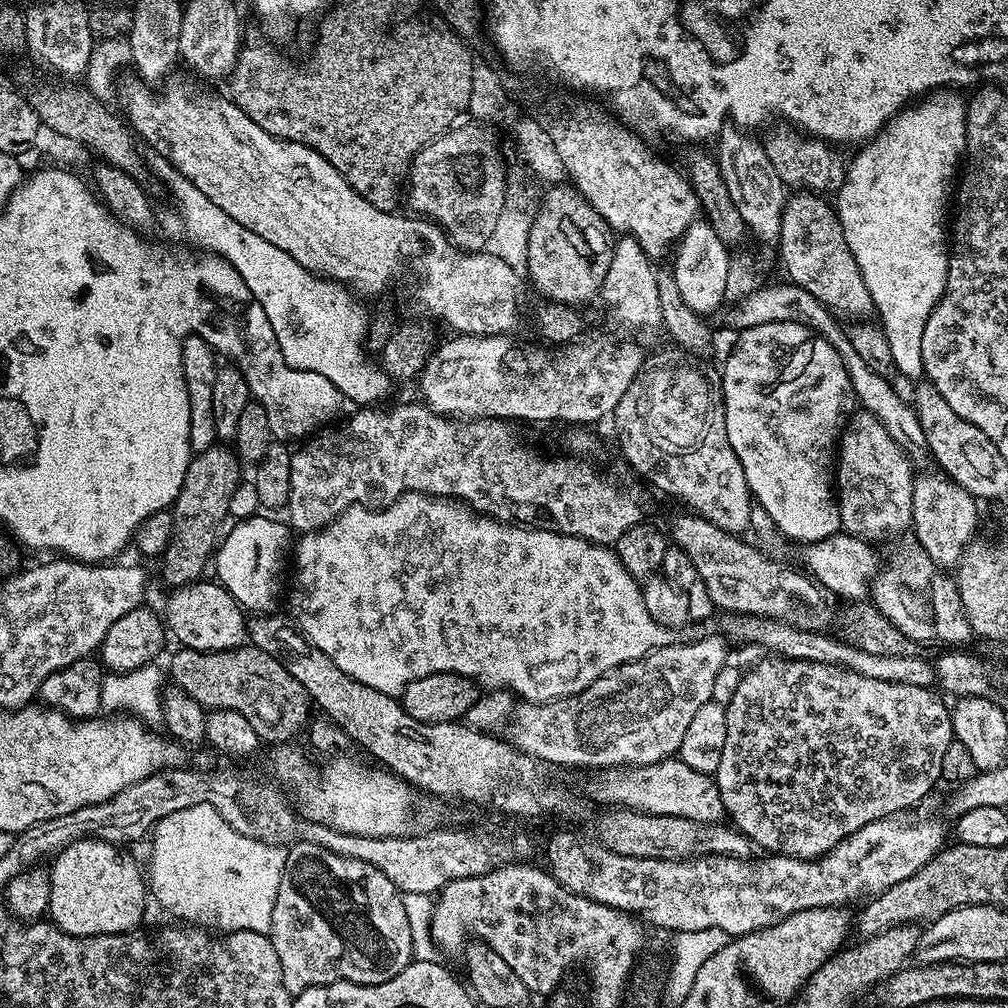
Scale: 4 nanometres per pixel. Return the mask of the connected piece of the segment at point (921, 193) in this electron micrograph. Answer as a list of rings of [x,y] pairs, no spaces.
[[[956,90],[930,92],[905,106],[878,135],[857,151],[861,152],[849,162],[844,172],[844,185],[834,199],[834,209],[846,243],[861,268],[878,323],[886,334],[886,342],[890,342],[894,366],[901,377],[904,375],[911,382],[919,381],[924,376],[922,330],[926,330],[926,322],[946,286],[950,255],[950,240],[946,235],[950,189],[966,155],[964,147],[967,137],[968,105],[965,97]]]

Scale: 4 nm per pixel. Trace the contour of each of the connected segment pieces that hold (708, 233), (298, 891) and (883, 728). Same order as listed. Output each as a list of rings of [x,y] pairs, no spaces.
[[[698,218],[680,236],[674,248],[676,261],[670,264],[674,274],[674,282],[678,282],[678,294],[682,294],[682,302],[690,306],[690,310],[707,314],[725,303],[726,274],[730,263],[730,250],[714,232],[714,226],[707,219]]]
[[[314,842],[293,844],[285,851],[284,869],[278,886],[278,898],[274,902],[270,935],[274,950],[278,950],[278,962],[282,962],[282,982],[286,982],[286,990],[293,994],[310,986],[322,986],[343,980],[355,984],[381,984],[394,978],[394,974],[406,970],[406,966],[413,961],[410,923],[403,906],[403,895],[396,889],[394,882],[390,882],[390,878],[386,878],[386,874],[382,874],[378,866],[370,866],[370,862],[362,862],[358,858],[346,858],[342,854],[334,854],[334,850],[326,850],[326,846],[318,846]]]
[[[764,658],[760,660],[740,681],[732,692],[732,701],[726,704],[726,742],[722,745],[721,762],[714,773],[714,779],[727,819],[736,831],[747,836],[757,849],[778,856],[789,856],[799,860],[816,860],[824,856],[838,842],[842,842],[850,834],[862,830],[875,820],[887,820],[897,814],[904,814],[907,808],[915,806],[919,800],[928,796],[928,791],[935,784],[941,783],[942,754],[946,754],[946,746],[953,740],[952,713],[949,705],[944,705],[932,688],[910,686],[898,682],[884,682],[878,678],[866,678],[862,674],[854,674],[836,664],[823,664],[809,660],[785,660],[783,658]]]

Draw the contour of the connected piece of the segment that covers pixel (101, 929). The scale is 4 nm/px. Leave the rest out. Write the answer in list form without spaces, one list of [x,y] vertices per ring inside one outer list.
[[[84,839],[58,853],[50,864],[51,923],[71,936],[101,936],[130,932],[144,916],[146,872],[123,847]]]

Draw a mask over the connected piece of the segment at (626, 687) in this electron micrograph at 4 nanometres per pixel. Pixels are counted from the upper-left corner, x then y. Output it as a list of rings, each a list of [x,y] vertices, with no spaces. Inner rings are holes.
[[[704,634],[700,639],[691,642],[677,642],[667,644],[664,648],[654,648],[642,658],[618,666],[598,677],[590,682],[590,686],[586,686],[586,690],[573,696],[561,700],[517,703],[512,709],[512,719],[506,725],[507,739],[519,752],[535,757],[538,762],[545,765],[565,764],[568,768],[623,768],[653,764],[675,757],[693,715],[708,700],[713,699],[712,691],[716,688],[716,679],[728,660],[729,645],[725,637],[715,635]]]

